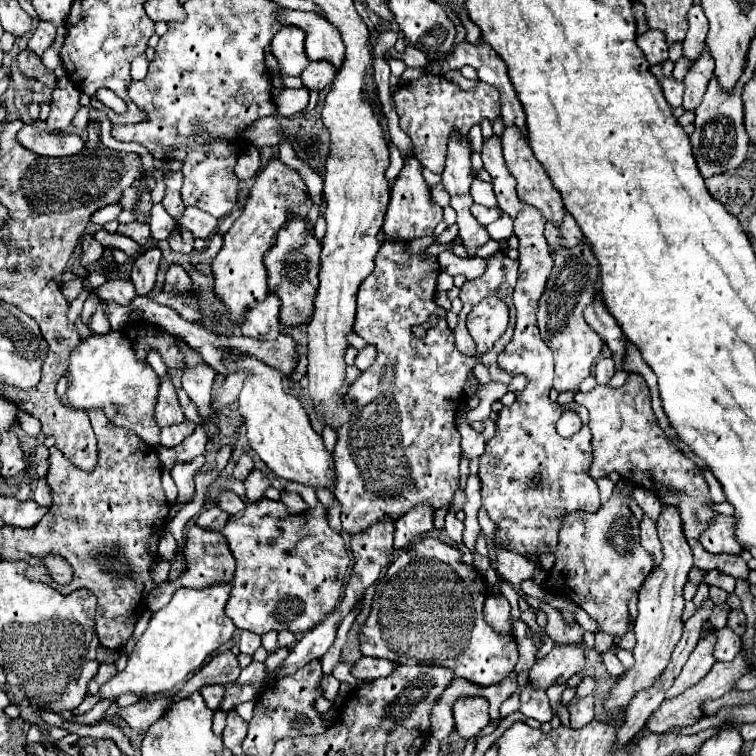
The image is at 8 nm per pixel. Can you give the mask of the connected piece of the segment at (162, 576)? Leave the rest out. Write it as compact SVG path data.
M158 561L158 563L152 567L154 581L156 581L156 583L164 583L164 581L168 579L168 571L170 571L170 563L168 563L168 561Z

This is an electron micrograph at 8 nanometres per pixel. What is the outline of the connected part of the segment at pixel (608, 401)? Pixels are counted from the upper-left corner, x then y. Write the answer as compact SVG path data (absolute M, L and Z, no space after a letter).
M630 375L620 389L608 385L596 385L592 391L578 391L574 397L576 403L586 405L590 411L590 431L592 431L592 449L594 449L594 467L602 471L590 471L594 479L618 471L620 477L642 485L646 489L658 491L664 495L664 505L676 505L684 521L684 535L694 553L694 565L698 569L718 569L720 573L732 577L748 577L748 565L740 555L718 553L712 555L700 545L700 533L710 523L714 511L708 507L710 491L708 485L694 461L684 457L664 435L658 425L658 419L652 411L650 391L640 379L640 375Z

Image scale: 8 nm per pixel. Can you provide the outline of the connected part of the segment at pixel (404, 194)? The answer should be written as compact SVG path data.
M410 153L404 157L404 167L400 175L394 181L394 187L390 191L390 205L384 217L384 239L404 239L412 241L416 237L432 235L436 225L442 221L442 207L432 201L430 187L426 179L422 177L422 163Z

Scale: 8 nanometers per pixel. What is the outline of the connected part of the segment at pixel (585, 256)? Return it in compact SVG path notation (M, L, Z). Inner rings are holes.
M582 241L576 247L560 247L554 253L554 267L542 293L538 307L538 327L546 345L554 353L554 389L556 391L576 391L580 383L590 375L592 363L600 355L604 343L600 335L584 321L584 309L594 303L596 281L600 279L598 261L592 247Z

